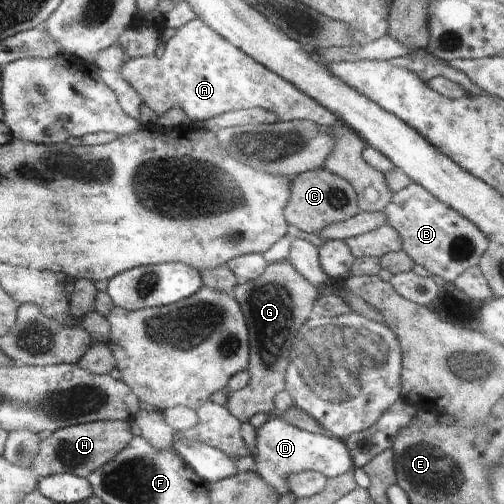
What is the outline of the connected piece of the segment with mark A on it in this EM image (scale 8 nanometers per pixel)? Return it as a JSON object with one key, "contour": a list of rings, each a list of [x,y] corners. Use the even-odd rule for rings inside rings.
{"contour":[[[197,16],[174,31],[172,38],[165,40],[162,56],[152,54],[132,58],[122,66],[120,76],[156,114],[164,114],[170,108],[180,108],[182,112],[186,110],[186,116],[192,122],[206,120],[236,106],[258,106],[266,112],[274,112],[278,121],[282,122],[306,119],[324,126],[338,123],[330,110],[306,96],[292,82],[252,60],[251,56],[230,44]]]}

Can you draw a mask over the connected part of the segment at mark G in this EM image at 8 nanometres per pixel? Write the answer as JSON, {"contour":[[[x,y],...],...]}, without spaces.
{"contour":[[[289,260],[267,264],[262,278],[240,281],[237,286],[232,296],[240,304],[248,328],[250,382],[228,398],[228,410],[244,423],[254,414],[270,414],[274,410],[274,396],[284,388],[284,370],[292,338],[296,336],[296,328],[300,328],[308,316],[312,316],[311,310],[319,291]]]}

